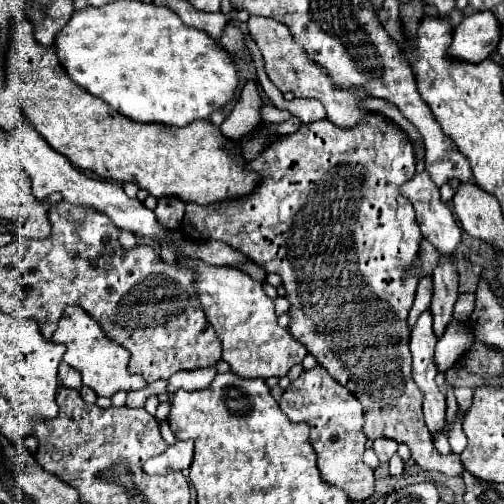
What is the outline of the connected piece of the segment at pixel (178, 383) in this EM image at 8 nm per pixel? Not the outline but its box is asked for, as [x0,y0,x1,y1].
[168,366,216,396]

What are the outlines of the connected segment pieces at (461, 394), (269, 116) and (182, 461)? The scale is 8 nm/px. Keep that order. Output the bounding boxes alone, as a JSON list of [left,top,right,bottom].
[[456,388,472,412],[261,103,291,122],[144,442,194,474]]

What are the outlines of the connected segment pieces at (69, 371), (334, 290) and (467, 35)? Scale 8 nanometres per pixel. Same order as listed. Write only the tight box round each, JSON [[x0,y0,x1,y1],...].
[[58,362,82,390],[180,112,464,476],[450,12,500,64]]

